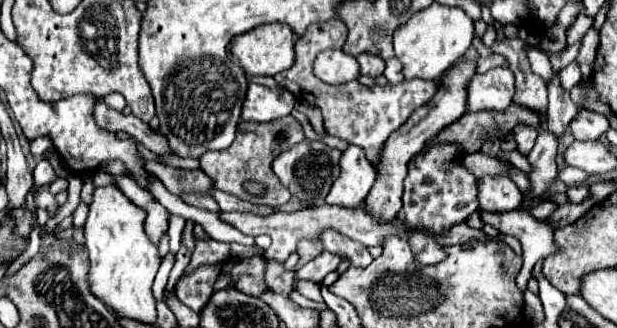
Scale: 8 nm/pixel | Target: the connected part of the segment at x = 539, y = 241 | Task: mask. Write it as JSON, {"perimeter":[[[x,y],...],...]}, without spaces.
{"perimeter":[[[479,210],[485,224],[495,226],[499,232],[515,236],[523,246],[523,268],[517,276],[519,290],[525,292],[529,274],[539,260],[545,260],[559,252],[559,244],[555,242],[555,226],[547,220],[537,220],[525,210],[511,210],[503,214],[489,214]]]}

